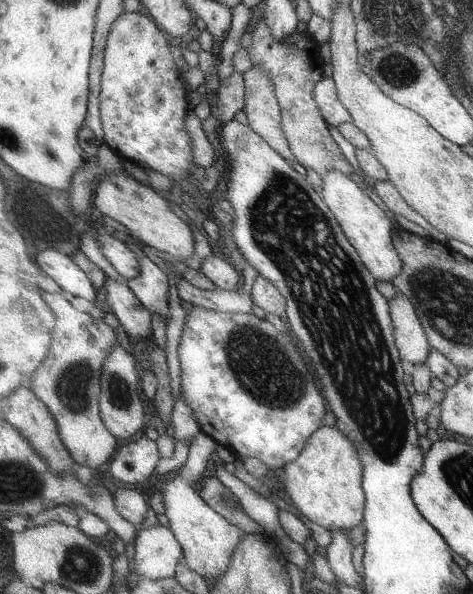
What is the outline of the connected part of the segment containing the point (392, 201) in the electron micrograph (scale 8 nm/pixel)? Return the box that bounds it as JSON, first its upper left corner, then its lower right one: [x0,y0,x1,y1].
[375,178,435,230]

